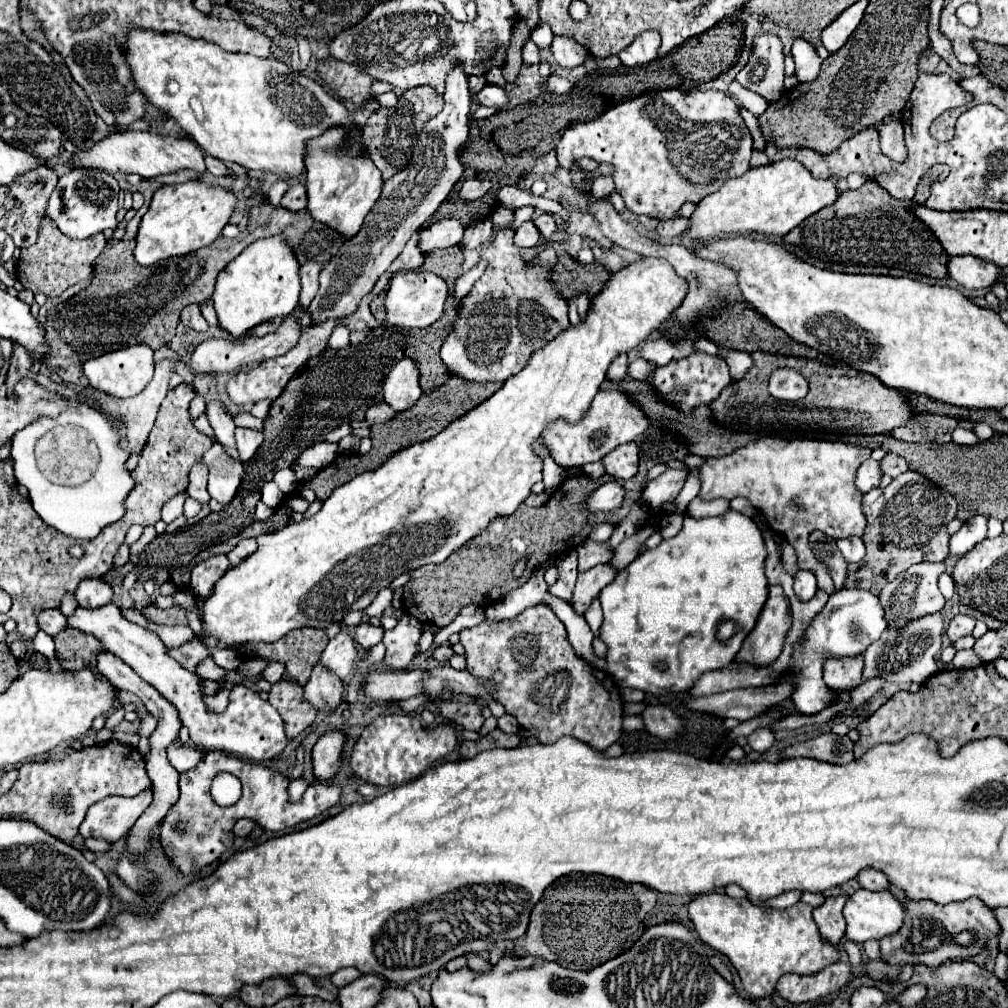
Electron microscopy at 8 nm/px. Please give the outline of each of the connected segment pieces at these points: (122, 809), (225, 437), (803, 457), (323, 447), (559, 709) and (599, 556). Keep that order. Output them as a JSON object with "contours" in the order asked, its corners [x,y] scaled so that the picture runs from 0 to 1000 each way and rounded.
{"contours":[[[[145,783],[135,791],[105,791],[87,803],[85,813],[79,818],[79,828],[115,836],[129,824],[137,813],[137,805],[143,805],[149,797],[151,783]]],[[[208,398],[204,402],[204,412],[206,412],[206,418],[212,426],[212,436],[216,439],[220,439],[222,443],[228,443],[232,445],[232,418],[228,412],[224,412],[224,408],[214,400],[214,398]]],[[[756,434],[748,439],[742,439],[736,445],[730,445],[726,451],[720,453],[706,453],[702,455],[694,465],[694,489],[692,493],[698,497],[704,495],[728,495],[728,493],[740,493],[758,513],[760,519],[774,531],[780,533],[780,537],[790,545],[792,563],[794,564],[806,564],[810,568],[808,551],[802,543],[802,531],[810,525],[817,527],[823,533],[845,533],[845,531],[857,531],[859,525],[859,511],[853,505],[855,489],[849,485],[849,465],[863,453],[861,443],[849,443],[835,438],[802,438],[802,436],[772,436],[772,434]]],[[[315,439],[315,441],[304,445],[304,447],[292,457],[292,461],[296,461],[296,463],[321,465],[323,461],[327,461],[327,459],[331,457],[333,451],[335,451],[335,439]]],[[[526,602],[506,616],[460,624],[456,638],[462,644],[462,664],[490,676],[492,695],[536,737],[550,737],[563,729],[599,745],[615,731],[617,693],[613,680],[603,666],[591,664],[569,648],[560,618],[546,602]]],[[[579,537],[579,541],[573,543],[573,566],[581,566],[593,559],[603,559],[605,553],[607,547],[603,545],[603,539]]]]}

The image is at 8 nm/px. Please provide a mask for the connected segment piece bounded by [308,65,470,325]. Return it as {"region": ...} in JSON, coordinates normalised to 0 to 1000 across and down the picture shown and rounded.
{"region":[[[458,64],[442,74],[440,90],[440,108],[423,122],[417,132],[415,144],[411,146],[409,160],[397,172],[381,182],[379,193],[363,213],[359,227],[351,237],[345,237],[339,247],[331,253],[331,259],[325,259],[317,271],[317,287],[310,299],[308,322],[317,322],[325,316],[339,316],[351,311],[361,293],[367,291],[375,275],[385,267],[385,263],[399,251],[407,233],[417,227],[425,215],[437,205],[444,195],[450,182],[458,174],[458,162],[454,158],[454,148],[464,136],[464,116],[466,116],[466,92],[464,76],[458,72]]]}

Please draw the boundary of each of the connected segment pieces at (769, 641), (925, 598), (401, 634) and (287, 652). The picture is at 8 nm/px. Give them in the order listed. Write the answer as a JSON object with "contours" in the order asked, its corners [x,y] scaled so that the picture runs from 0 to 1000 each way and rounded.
{"contours":[[[[774,580],[764,582],[762,596],[752,612],[750,622],[738,634],[736,644],[730,650],[734,658],[746,660],[764,660],[774,648],[780,636],[780,628],[786,620],[784,598]]],[[[911,559],[905,561],[901,566],[893,568],[887,576],[883,576],[871,590],[873,600],[877,604],[877,612],[883,624],[893,624],[899,616],[909,616],[919,608],[931,608],[937,602],[937,592],[931,586],[931,572],[937,568],[937,559]]],[[[401,608],[391,624],[381,626],[379,638],[383,640],[383,652],[379,656],[379,662],[391,666],[401,664],[415,648],[417,630],[419,630],[419,618]]],[[[294,624],[272,638],[242,640],[238,646],[244,646],[252,652],[262,652],[266,656],[284,658],[284,670],[296,680],[304,680],[312,660],[319,650],[319,644],[323,642],[323,636],[325,632],[319,624]]]]}

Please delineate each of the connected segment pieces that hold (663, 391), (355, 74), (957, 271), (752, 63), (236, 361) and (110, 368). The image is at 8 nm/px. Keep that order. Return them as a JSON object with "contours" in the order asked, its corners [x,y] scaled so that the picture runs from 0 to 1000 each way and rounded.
{"contours":[[[[688,350],[681,356],[665,358],[659,364],[651,364],[651,368],[645,374],[645,380],[659,394],[659,398],[673,402],[679,410],[685,410],[690,402],[708,398],[724,378],[726,374],[722,370],[720,358],[716,354],[708,354],[702,350]]],[[[325,59],[323,63],[315,64],[315,72],[339,98],[347,98],[351,102],[367,98],[369,76],[355,70],[351,64]]],[[[966,253],[942,255],[938,267],[940,267],[940,275],[958,287],[978,287],[990,277],[992,271],[990,263],[974,259]]],[[[766,33],[752,35],[744,59],[730,78],[760,100],[770,100],[778,90],[778,53],[774,37]]],[[[296,303],[296,307],[292,307],[292,311],[288,311],[288,314],[284,314],[280,318],[280,322],[276,324],[276,328],[266,330],[262,334],[228,334],[228,336],[204,336],[200,338],[188,354],[188,364],[192,368],[194,374],[204,374],[204,372],[216,372],[216,370],[230,370],[236,364],[244,362],[244,360],[260,360],[266,358],[270,354],[278,354],[282,350],[286,350],[290,346],[290,342],[296,340],[296,334],[300,332],[300,322],[298,322],[298,313],[300,313],[302,305]]],[[[131,342],[125,346],[117,346],[111,350],[103,350],[99,354],[87,356],[81,360],[81,370],[85,372],[85,376],[89,378],[91,384],[105,388],[107,392],[113,394],[131,394],[135,390],[139,390],[145,380],[149,378],[151,370],[153,370],[153,356],[151,356],[153,348],[145,342]]]]}

